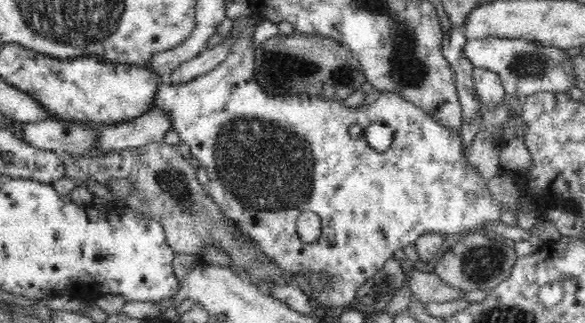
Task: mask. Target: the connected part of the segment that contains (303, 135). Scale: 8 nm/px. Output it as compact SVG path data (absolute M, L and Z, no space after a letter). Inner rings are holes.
M246 16L234 20L237 23L237 32L233 34L233 50L227 55L227 60L219 65L211 72L205 72L197 76L189 83L175 84L164 82L161 87L157 88L157 96L151 109L165 109L171 115L173 121L173 129L178 132L181 141L189 145L191 154L200 162L200 166L204 166L208 172L210 179L209 190L207 193L217 203L221 209L223 216L232 220L236 224L236 228L240 230L247 238L256 244L266 256L272 258L279 267L291 273L303 273L312 283L313 295L321 304L327 306L347 306L356 296L357 290L367 281L374 279L375 274L383 268L386 260L393 257L393 252L404 248L408 244L413 244L420 236L425 233L437 232L443 236L453 236L453 234L463 234L463 232L471 232L471 230L485 229L489 222L497 222L501 218L501 201L495 199L493 194L489 192L488 183L485 183L483 175L479 175L479 169L476 169L465 157L463 149L463 140L461 139L461 131L456 132L455 129L447 127L435 120L429 113L423 111L421 107L411 104L405 97L395 94L394 92L381 91L379 97L369 105L359 105L350 108L345 106L343 101L337 101L337 97L327 99L325 97L311 96L307 93L293 96L271 95L257 83L255 70L254 53L256 48L253 45L254 32L257 23L250 20ZM373 123L385 124L393 129L393 143L391 148L385 153L379 153L373 150L367 143L365 130ZM351 126L359 126L362 132L359 138L351 138L349 128ZM310 210L319 215L321 221L321 234L319 238L312 243L306 243L301 240L297 232L297 220L301 212Z

